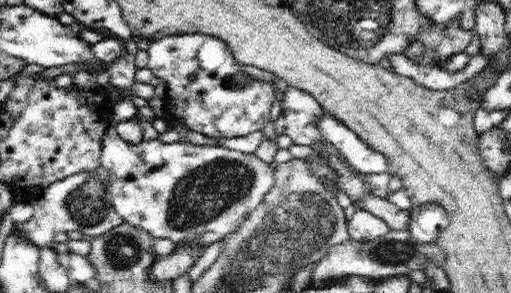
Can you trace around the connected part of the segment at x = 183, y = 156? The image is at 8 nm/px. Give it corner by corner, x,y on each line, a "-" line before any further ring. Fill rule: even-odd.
115,126
107,128
101,145
101,167
110,178
106,186
107,200
125,223
144,230
154,239
165,238
178,244
190,242
201,248
220,242
245,222
245,218
263,202
274,183
271,164
263,162
254,153
245,154
221,145
167,144
158,138
131,144
119,137

